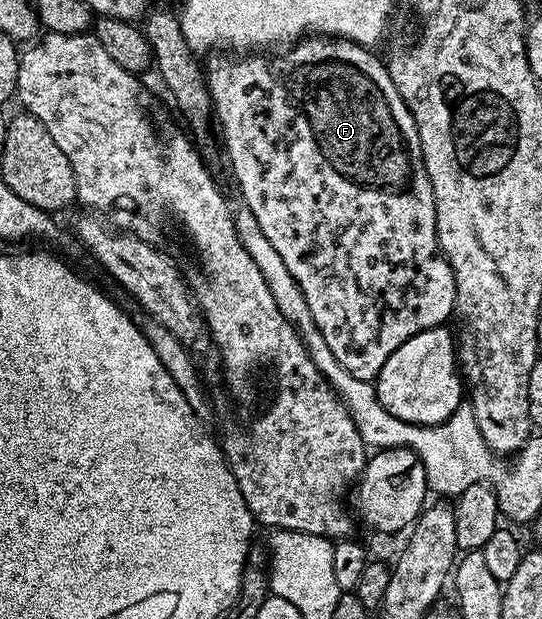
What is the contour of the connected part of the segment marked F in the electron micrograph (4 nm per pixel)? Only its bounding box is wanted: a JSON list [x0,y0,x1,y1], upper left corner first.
[208,34,456,382]

